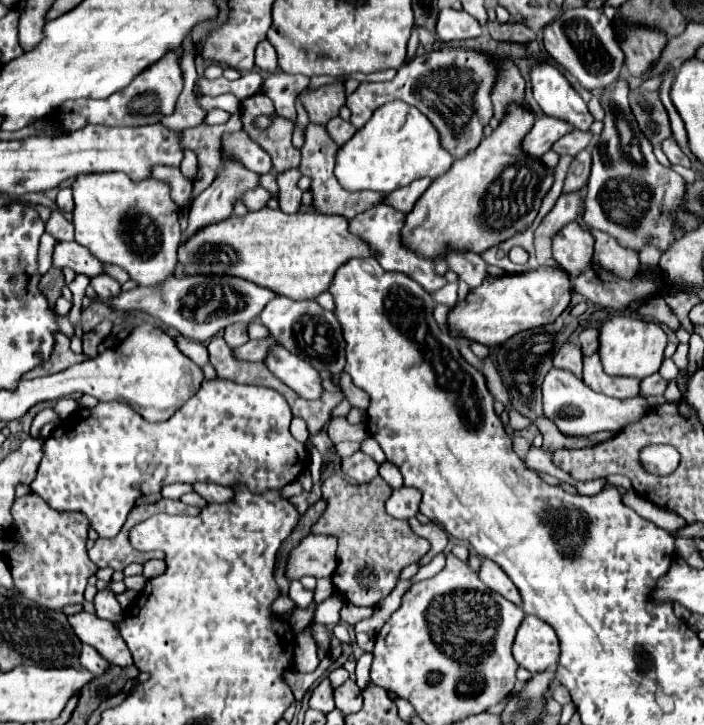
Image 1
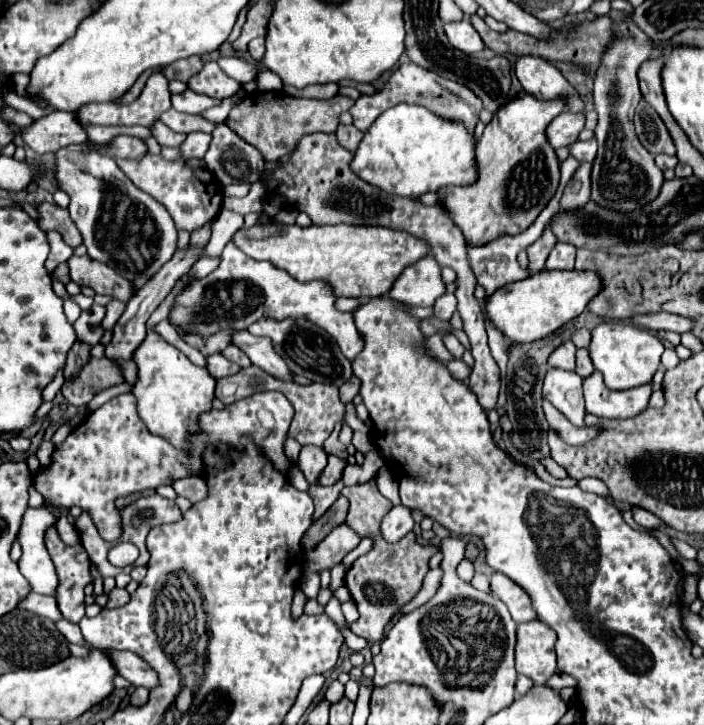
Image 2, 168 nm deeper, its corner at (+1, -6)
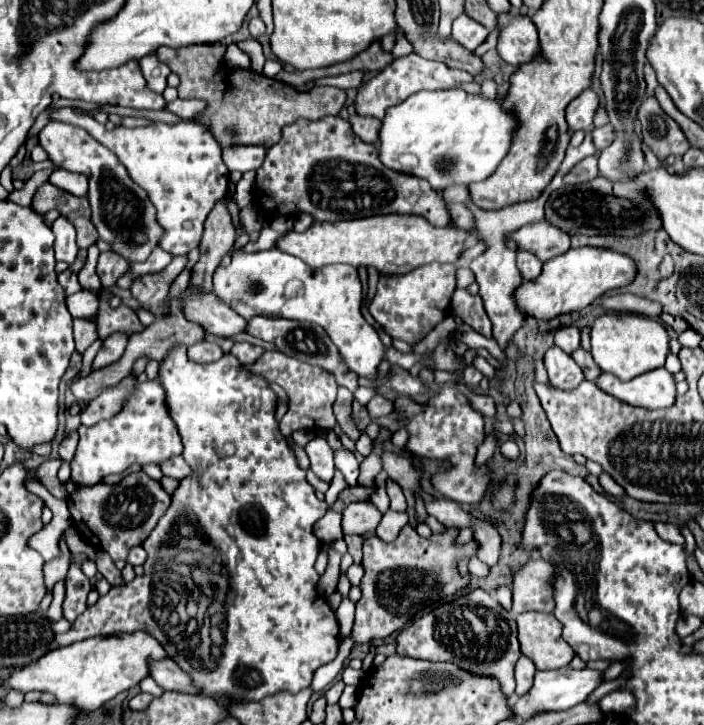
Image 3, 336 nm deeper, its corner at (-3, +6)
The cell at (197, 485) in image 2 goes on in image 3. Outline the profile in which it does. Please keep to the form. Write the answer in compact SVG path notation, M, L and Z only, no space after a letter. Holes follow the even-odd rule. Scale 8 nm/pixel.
M175 456L175 458L167 460L167 462L163 462L163 464L161 464L161 470L163 470L165 476L177 478L177 480L183 480L183 478L187 478L187 476L193 474L191 466L183 460L183 456Z

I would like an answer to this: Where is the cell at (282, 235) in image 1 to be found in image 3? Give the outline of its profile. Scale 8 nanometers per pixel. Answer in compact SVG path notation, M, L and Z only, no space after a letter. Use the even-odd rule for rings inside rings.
M385 214L369 216L357 220L339 220L339 222L313 222L305 232L287 232L277 240L277 248L301 258L311 268L321 268L327 264L349 264L349 266L373 266L379 276L401 276L411 272L411 268L429 264L429 262L449 262L455 264L463 240L467 238L465 230L457 228L437 228L431 226L421 216L411 214Z

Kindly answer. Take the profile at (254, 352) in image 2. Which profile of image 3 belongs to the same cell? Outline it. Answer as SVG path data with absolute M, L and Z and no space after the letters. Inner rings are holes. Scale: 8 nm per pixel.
M195 290L185 294L185 316L203 326L205 332L223 338L239 336L247 328L247 320L233 312L233 308L227 308L227 304L215 300L213 294L203 296Z

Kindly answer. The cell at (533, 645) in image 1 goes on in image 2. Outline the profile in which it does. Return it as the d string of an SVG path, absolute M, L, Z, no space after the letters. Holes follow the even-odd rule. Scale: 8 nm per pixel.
M541 620L517 624L517 672L529 676L534 685L544 685L557 672L556 639Z

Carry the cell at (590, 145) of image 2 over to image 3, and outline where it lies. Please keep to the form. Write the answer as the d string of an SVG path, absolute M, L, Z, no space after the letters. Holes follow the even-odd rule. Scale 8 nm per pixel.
M611 124L601 126L601 128L595 128L595 130L591 132L591 136L593 136L595 148L597 148L597 150L603 150L603 148L607 148L607 146L611 144L611 140L613 140L613 128L611 128Z

